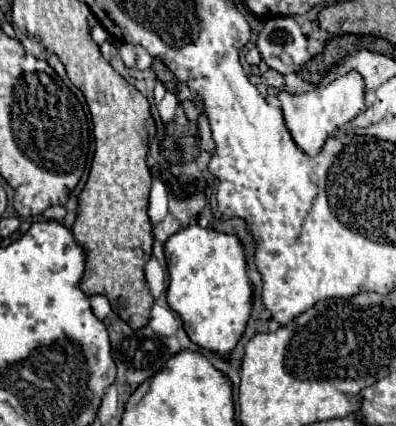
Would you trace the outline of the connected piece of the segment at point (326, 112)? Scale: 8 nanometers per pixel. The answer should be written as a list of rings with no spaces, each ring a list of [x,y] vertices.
[[[350,70],[350,72],[342,74],[340,78],[336,78],[332,84],[316,88],[316,90],[306,92],[306,94],[280,92],[278,100],[282,102],[284,120],[286,120],[286,126],[292,134],[294,142],[298,144],[298,148],[302,148],[310,156],[318,154],[318,150],[322,148],[324,140],[328,138],[328,134],[332,130],[350,122],[354,116],[362,114],[368,108],[364,78],[356,70]]]

